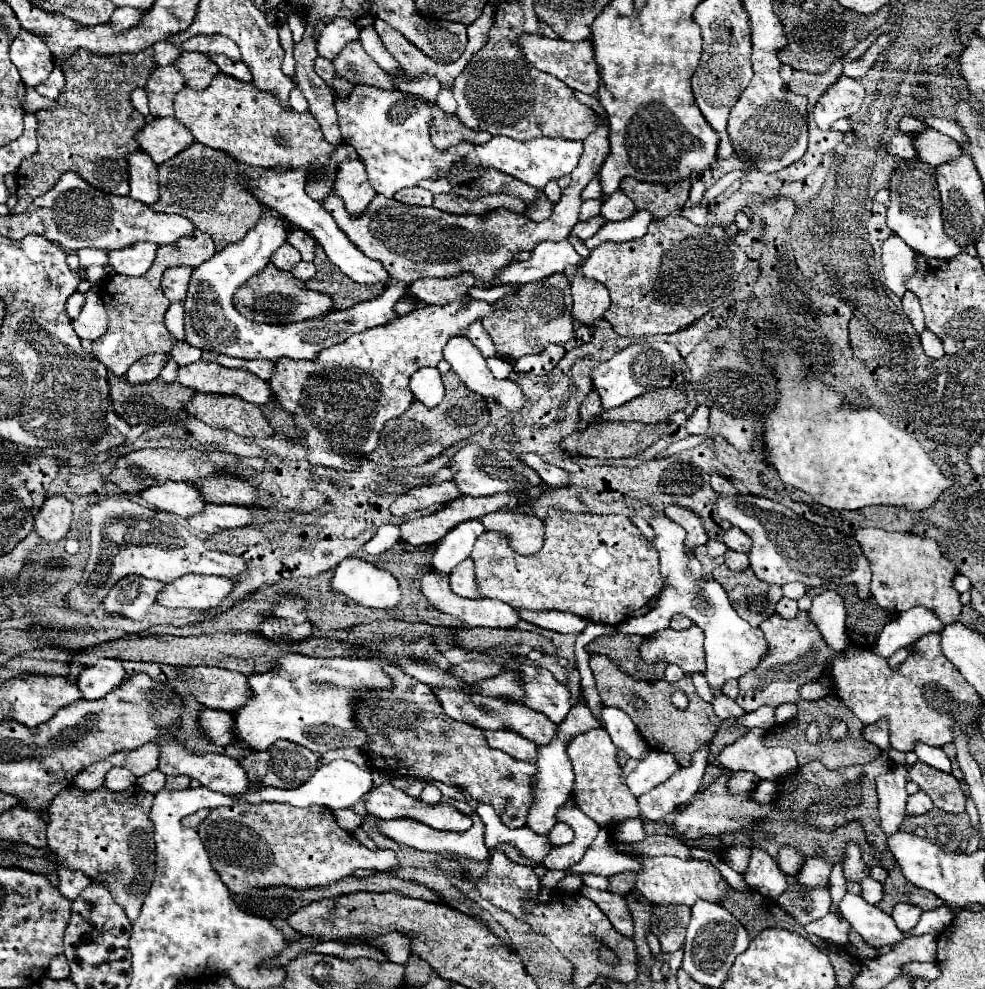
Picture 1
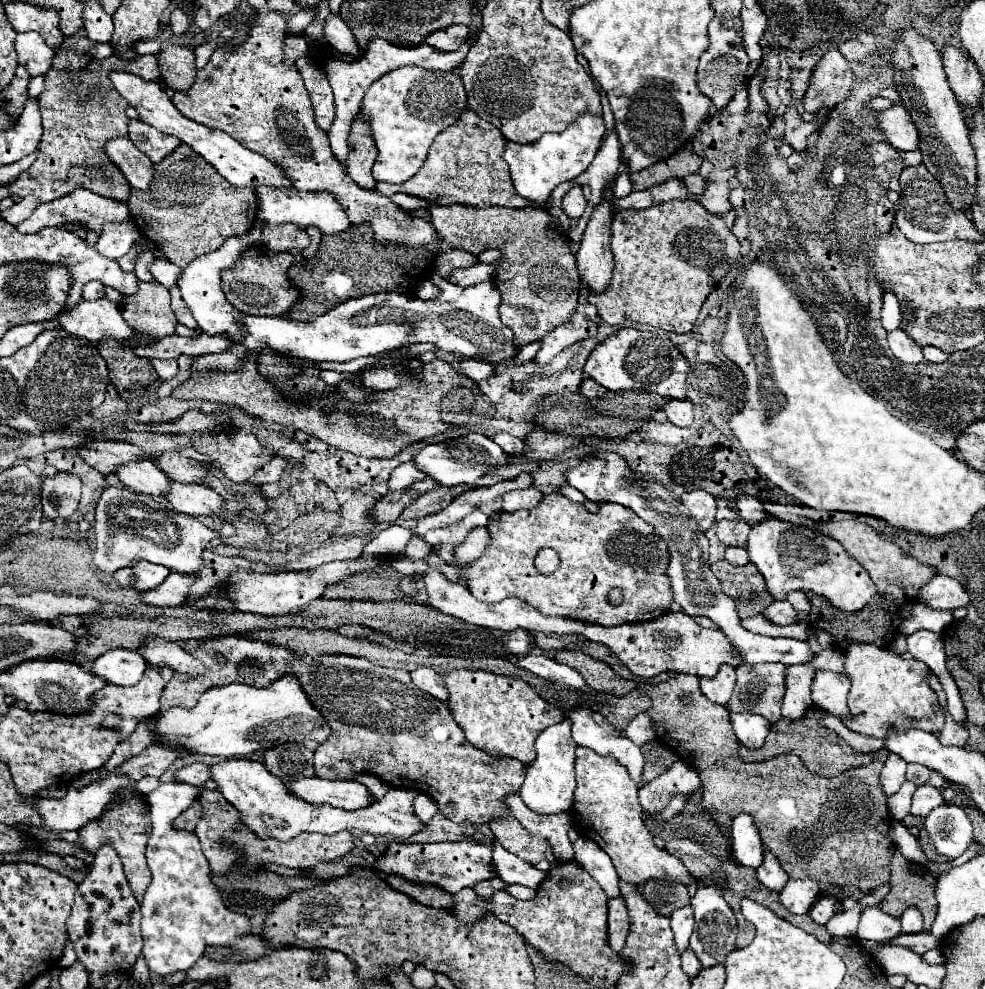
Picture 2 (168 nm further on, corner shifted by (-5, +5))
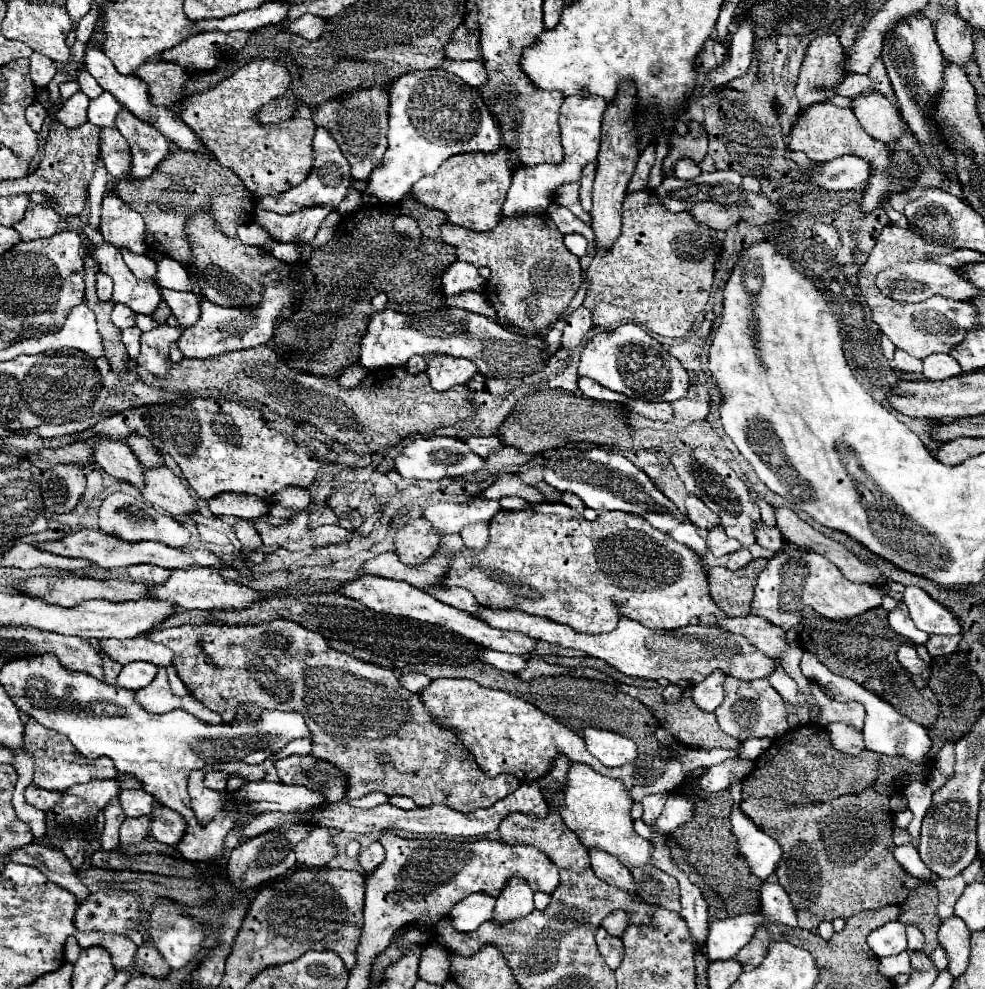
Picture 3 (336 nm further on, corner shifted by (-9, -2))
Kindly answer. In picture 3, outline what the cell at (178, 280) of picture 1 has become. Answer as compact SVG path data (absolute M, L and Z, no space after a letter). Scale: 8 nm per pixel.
M118 248L126 266L132 270L132 274L136 274L138 278L154 278L154 262L148 256L142 254L134 254L128 248Z

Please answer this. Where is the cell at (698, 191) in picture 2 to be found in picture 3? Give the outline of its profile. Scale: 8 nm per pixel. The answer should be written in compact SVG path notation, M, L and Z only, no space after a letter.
M682 158L682 162L678 162L672 168L672 174L676 178L680 178L680 180L692 180L692 178L696 178L700 174L700 168L694 162L690 162L688 158Z

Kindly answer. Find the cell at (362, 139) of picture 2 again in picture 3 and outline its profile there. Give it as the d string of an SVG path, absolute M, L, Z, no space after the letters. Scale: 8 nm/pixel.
M374 84L370 88L354 90L350 94L344 94L342 98L334 98L332 102L322 102L312 110L312 120L320 128L324 124L326 130L330 130L332 138L338 142L342 154L352 166L352 178L354 180L366 180L374 166L382 160L388 140L388 108L390 108L390 84Z

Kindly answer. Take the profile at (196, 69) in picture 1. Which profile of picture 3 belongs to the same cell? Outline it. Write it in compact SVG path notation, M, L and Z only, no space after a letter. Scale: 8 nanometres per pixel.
M162 60L146 62L144 66L138 66L134 74L142 78L142 82L146 82L150 102L154 106L164 106L164 108L170 108L174 102L178 102L178 98L182 98L182 82L190 78L182 70L182 66Z

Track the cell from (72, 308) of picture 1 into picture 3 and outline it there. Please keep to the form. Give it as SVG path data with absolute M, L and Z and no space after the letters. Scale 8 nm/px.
M98 272L96 290L98 290L98 298L102 298L102 300L110 300L112 298L112 280L110 280L108 274Z

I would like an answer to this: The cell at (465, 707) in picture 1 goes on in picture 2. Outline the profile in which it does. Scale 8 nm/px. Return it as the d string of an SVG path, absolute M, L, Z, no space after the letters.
M418 667L416 671L412 671L412 681L418 685L418 689L434 695L440 701L448 701L448 689L442 681L442 675L432 671L430 667Z

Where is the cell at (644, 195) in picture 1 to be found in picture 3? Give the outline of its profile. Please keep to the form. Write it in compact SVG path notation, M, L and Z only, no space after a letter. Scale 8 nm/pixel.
M688 120L688 134L672 136L670 140L670 152L664 158L664 172L672 170L674 162L680 160L682 156L692 158L696 164L700 164L702 158L706 156L706 150L708 150L708 138L704 126L696 120Z

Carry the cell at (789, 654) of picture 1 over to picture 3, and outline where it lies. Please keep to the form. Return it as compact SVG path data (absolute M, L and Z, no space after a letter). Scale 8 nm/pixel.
M726 678L724 680L724 702L718 706L718 710L714 712L718 716L718 724L720 728L744 742L748 738L778 738L784 732L788 732L788 720L786 720L786 710L784 710L784 702L782 696L778 692L774 692L774 688L768 684L766 678L762 680L736 680L736 678Z

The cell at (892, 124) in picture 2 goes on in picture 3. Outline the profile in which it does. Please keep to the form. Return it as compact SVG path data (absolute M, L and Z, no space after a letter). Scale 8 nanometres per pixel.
M868 90L852 98L852 112L858 118L860 126L876 140L894 144L902 136L902 122L892 106L880 92Z

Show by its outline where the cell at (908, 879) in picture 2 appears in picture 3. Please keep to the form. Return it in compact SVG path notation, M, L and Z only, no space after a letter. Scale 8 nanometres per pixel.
M920 886L906 904L900 906L900 922L902 924L914 924L922 930L926 936L924 952L930 956L938 948L938 938L936 930L940 926L938 918L938 890L932 886Z

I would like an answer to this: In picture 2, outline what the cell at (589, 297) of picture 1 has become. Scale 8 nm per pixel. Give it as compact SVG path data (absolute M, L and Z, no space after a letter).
M604 191L604 201L594 207L592 217L584 229L580 249L576 253L580 281L592 293L604 293L612 279L612 253L610 253L610 203L612 191Z

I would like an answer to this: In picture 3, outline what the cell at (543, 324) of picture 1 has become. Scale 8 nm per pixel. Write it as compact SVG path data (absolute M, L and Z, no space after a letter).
M548 214L502 218L488 232L462 230L462 226L446 222L440 232L444 242L456 248L458 260L490 268L484 294L498 310L498 318L508 320L522 334L544 334L566 310L584 280L578 258L568 252L562 242L564 236Z

